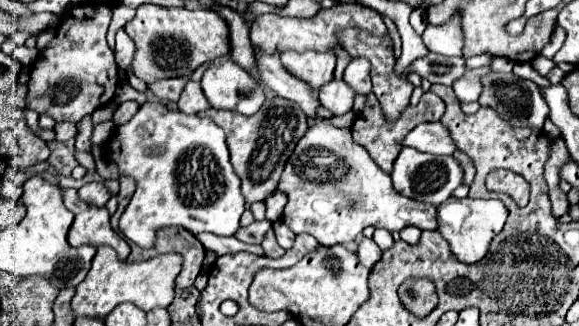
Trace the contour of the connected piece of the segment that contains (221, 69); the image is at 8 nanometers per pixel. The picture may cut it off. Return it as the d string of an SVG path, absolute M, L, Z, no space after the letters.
M230 59L214 61L202 77L202 91L214 109L254 115L264 103L262 87Z

